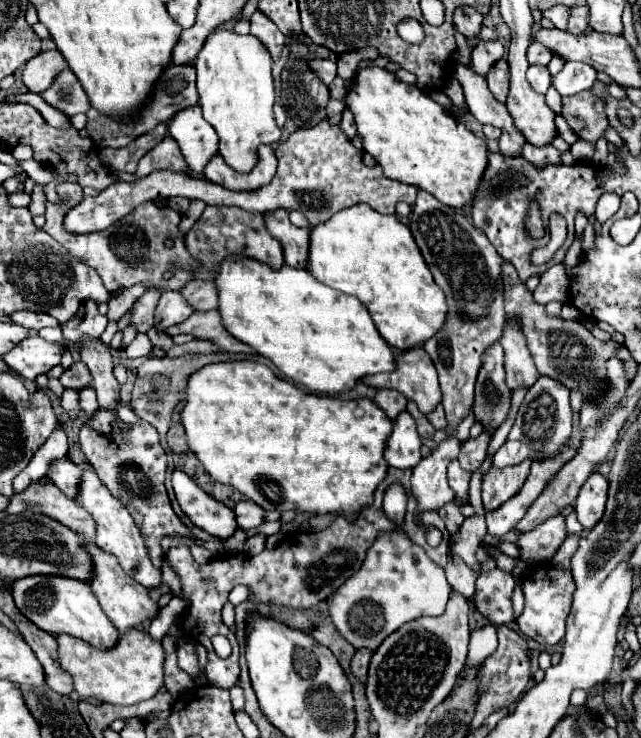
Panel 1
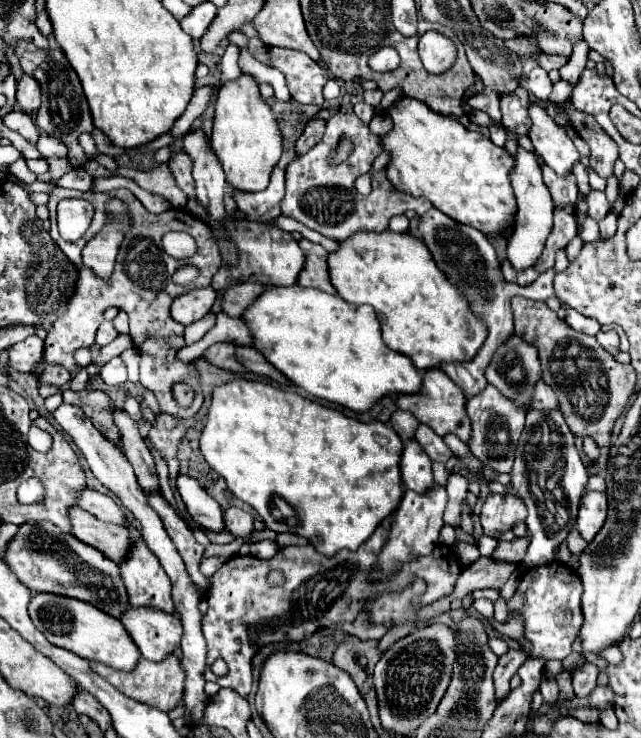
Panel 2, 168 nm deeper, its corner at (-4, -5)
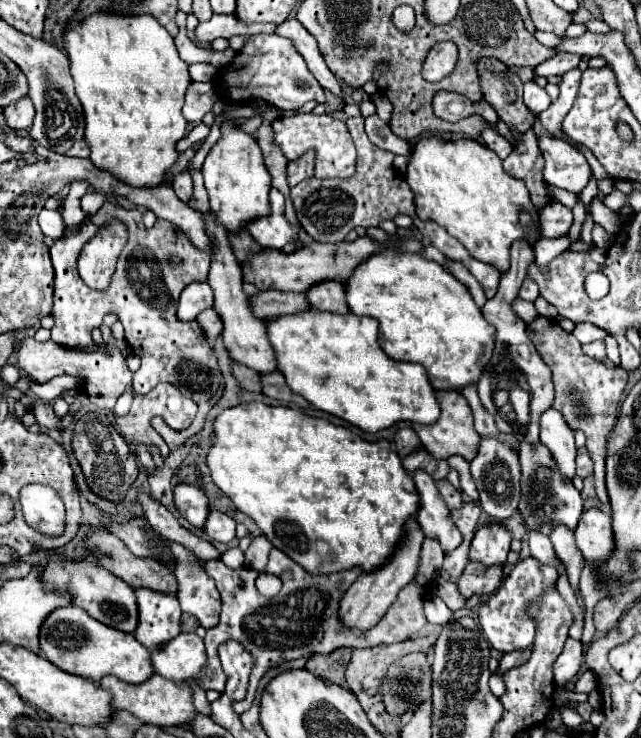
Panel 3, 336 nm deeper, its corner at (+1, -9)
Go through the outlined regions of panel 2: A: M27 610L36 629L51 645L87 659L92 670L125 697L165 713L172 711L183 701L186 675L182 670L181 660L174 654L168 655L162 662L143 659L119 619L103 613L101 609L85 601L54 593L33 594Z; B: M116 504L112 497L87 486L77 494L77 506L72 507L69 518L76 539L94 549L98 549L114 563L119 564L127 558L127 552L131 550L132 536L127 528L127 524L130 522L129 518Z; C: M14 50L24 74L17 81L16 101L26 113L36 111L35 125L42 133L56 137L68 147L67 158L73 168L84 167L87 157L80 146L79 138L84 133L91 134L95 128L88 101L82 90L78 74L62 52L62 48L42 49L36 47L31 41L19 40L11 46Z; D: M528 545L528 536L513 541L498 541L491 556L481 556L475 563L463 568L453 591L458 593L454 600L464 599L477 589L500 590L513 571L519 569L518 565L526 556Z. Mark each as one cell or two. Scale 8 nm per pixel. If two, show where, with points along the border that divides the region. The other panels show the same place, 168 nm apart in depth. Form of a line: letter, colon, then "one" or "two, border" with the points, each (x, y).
A: two, border (141, 657), (134, 667), (128, 671), (119, 670), (101, 662), (90, 662)
B: two, border (76, 506), (83, 508), (100, 520), (126, 527)
C: two, border (24, 74), (29, 74), (39, 86), (40, 105), (38, 109)
D: two, border (490, 558), (513, 562), (517, 565)

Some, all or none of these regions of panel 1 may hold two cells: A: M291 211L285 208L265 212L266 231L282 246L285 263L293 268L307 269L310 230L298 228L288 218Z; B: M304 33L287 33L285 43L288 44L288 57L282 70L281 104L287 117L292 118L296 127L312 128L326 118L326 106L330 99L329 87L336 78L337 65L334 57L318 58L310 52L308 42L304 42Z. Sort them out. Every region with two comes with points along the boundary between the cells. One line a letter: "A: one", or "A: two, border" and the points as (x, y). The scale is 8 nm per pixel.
A: one
B: two, border (314, 56), (308, 64), (317, 74), (318, 78), (327, 85)

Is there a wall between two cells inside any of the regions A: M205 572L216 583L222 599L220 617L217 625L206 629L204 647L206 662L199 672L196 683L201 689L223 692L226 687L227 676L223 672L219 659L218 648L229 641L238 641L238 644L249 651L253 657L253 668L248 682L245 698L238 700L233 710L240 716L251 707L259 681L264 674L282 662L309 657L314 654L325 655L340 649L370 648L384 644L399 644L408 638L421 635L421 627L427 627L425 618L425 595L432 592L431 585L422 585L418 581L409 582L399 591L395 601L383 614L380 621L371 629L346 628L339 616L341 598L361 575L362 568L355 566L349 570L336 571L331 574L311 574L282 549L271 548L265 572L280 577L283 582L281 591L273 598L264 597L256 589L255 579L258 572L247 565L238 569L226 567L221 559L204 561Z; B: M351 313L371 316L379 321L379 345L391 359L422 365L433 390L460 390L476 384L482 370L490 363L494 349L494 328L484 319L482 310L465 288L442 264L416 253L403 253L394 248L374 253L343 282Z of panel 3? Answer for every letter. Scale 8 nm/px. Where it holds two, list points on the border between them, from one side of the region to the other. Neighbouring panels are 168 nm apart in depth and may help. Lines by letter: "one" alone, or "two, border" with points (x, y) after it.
A: one
B: one

